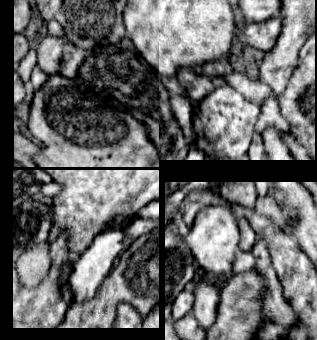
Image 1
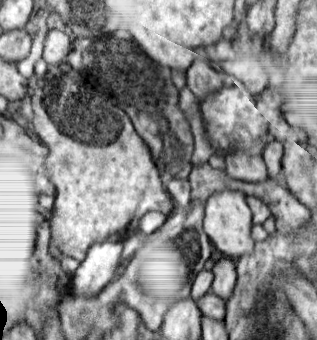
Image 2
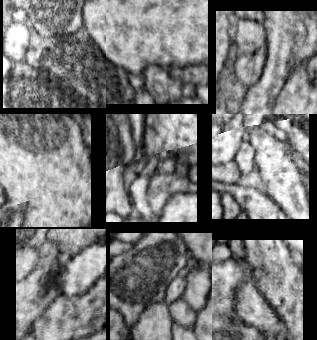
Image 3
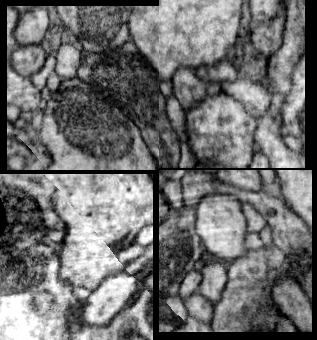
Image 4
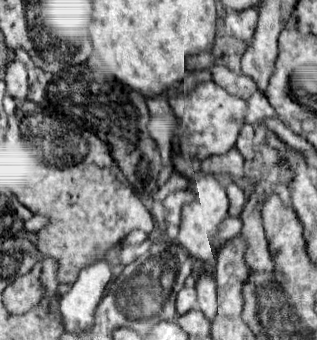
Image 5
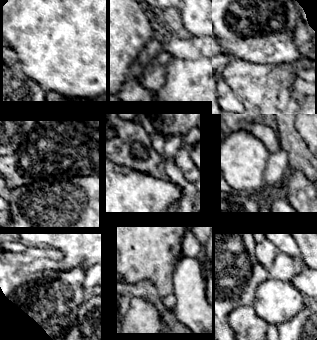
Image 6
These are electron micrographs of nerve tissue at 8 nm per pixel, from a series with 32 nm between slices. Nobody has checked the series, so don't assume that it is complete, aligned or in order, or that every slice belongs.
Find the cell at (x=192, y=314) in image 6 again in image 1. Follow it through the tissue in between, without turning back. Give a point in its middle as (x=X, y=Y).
(x=91, y=268)

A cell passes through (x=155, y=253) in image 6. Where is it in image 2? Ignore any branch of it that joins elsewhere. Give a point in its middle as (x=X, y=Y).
(x=107, y=180)

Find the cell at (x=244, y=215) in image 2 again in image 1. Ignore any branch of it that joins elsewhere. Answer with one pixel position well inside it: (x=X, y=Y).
(x=215, y=238)

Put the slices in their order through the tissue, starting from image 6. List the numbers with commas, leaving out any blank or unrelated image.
6, 5, 1, 3, 4, 2

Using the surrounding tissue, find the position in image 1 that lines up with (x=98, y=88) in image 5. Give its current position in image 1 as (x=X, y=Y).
(x=132, y=72)

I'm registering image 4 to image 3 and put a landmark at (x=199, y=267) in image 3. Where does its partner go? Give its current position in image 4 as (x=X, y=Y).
(x=213, y=260)

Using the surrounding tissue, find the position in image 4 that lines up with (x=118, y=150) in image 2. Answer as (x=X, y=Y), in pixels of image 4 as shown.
(x=129, y=164)

